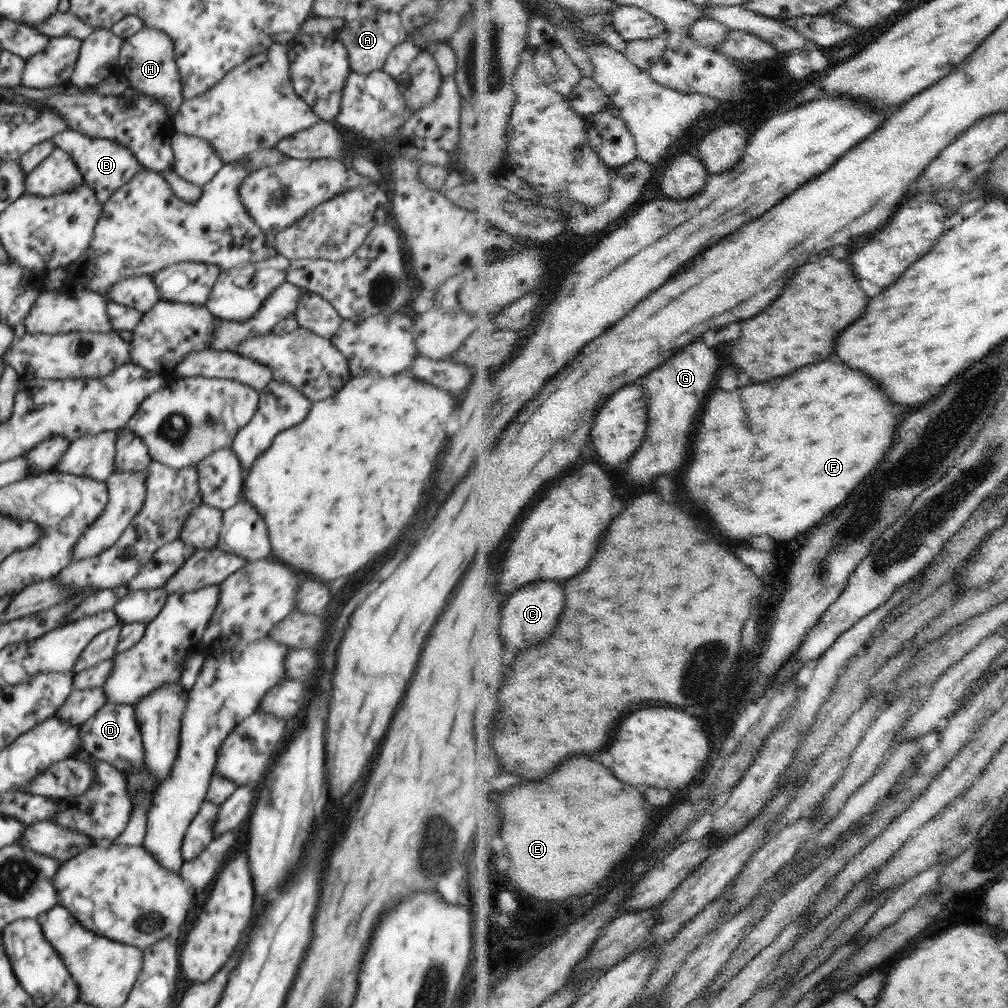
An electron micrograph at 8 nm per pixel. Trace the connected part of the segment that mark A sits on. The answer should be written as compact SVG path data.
M382 12L376 17L353 20L352 23L345 24L336 36L346 47L351 70L358 74L382 69L392 49L408 40L403 21L399 13L395 12Z

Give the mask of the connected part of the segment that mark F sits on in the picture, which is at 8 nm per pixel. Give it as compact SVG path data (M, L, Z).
M828 360L824 364L812 364L788 376L784 384L782 380L774 380L736 392L716 390L708 402L704 426L696 440L686 486L690 498L710 514L714 524L720 518L720 530L732 542L748 542L766 534L780 542L792 542L844 506L852 492L866 480L866 474L872 476L880 468L892 448L896 424L894 402L884 388L872 376L844 362Z

